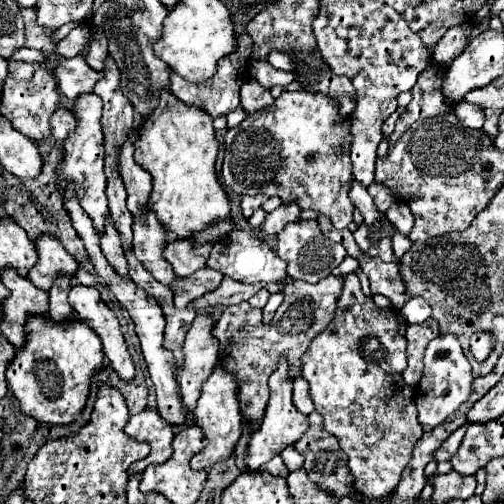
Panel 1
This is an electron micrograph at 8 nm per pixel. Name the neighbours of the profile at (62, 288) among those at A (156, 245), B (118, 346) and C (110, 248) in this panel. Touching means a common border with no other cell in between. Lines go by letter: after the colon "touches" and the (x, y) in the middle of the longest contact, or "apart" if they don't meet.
A: apart
B: touches (70, 304)
C: apart

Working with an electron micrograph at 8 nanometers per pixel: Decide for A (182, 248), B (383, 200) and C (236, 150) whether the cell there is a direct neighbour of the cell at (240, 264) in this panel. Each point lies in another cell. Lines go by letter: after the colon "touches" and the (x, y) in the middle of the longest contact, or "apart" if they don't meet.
A: touches (209, 255)
B: apart
C: apart

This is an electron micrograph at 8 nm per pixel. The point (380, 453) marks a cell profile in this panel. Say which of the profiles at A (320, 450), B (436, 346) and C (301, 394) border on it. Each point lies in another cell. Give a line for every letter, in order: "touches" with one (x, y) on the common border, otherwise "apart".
A: touches (341, 449)
B: touches (416, 408)
C: touches (309, 391)

